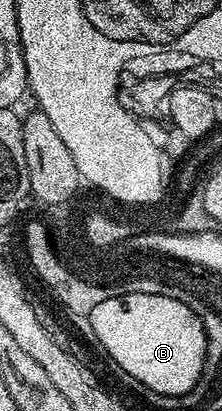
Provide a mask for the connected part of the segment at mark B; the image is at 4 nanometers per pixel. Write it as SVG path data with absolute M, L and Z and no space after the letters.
M138 294L131 297L127 303L121 303L121 298L101 301L96 309L92 309L89 321L100 345L108 349L112 361L116 361L119 371L128 373L136 381L140 381L148 389L165 395L183 395L196 385L202 376L202 367L206 363L206 335L202 322L196 313L181 304L172 296L153 295L147 301L146 295Z

